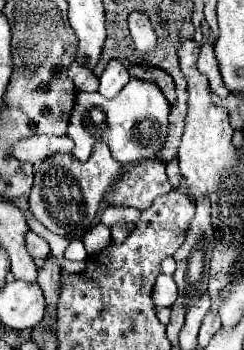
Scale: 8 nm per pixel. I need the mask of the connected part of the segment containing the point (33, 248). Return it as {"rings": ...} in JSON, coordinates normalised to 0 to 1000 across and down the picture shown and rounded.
{"rings":[[[119,657],[102,674],[102,691],[111,691],[111,720],[127,726],[127,737],[184,743],[201,731],[201,697],[168,674],[152,674],[143,663]]]}

